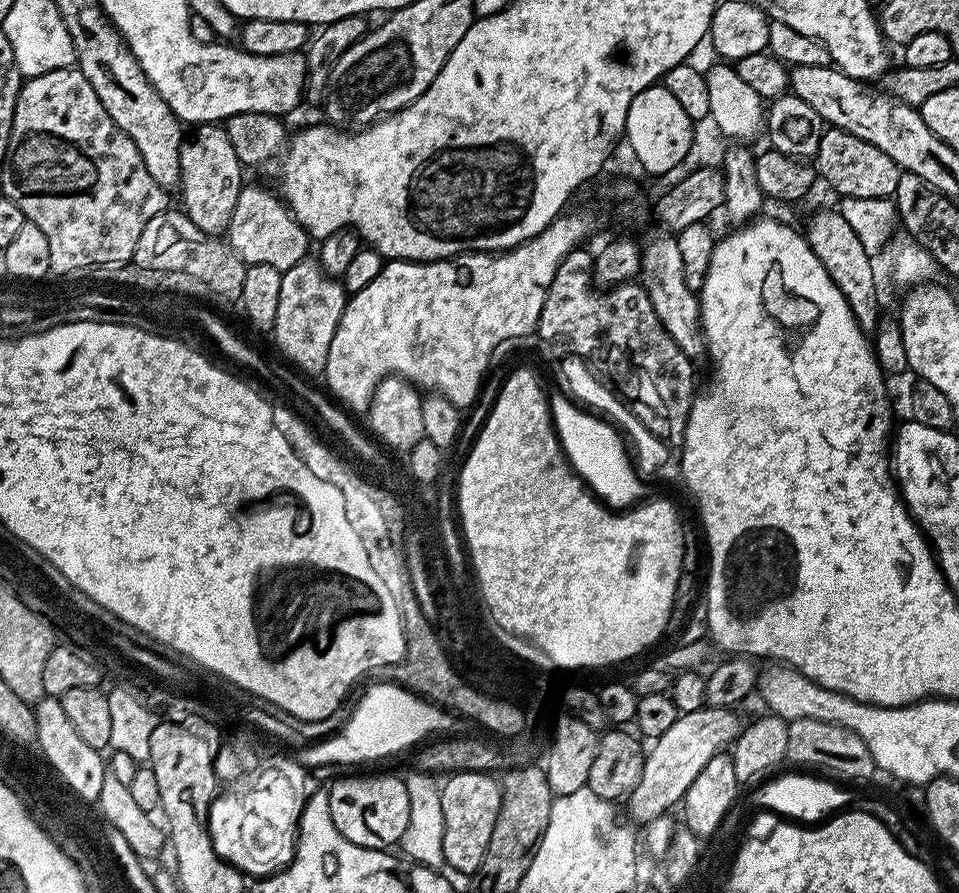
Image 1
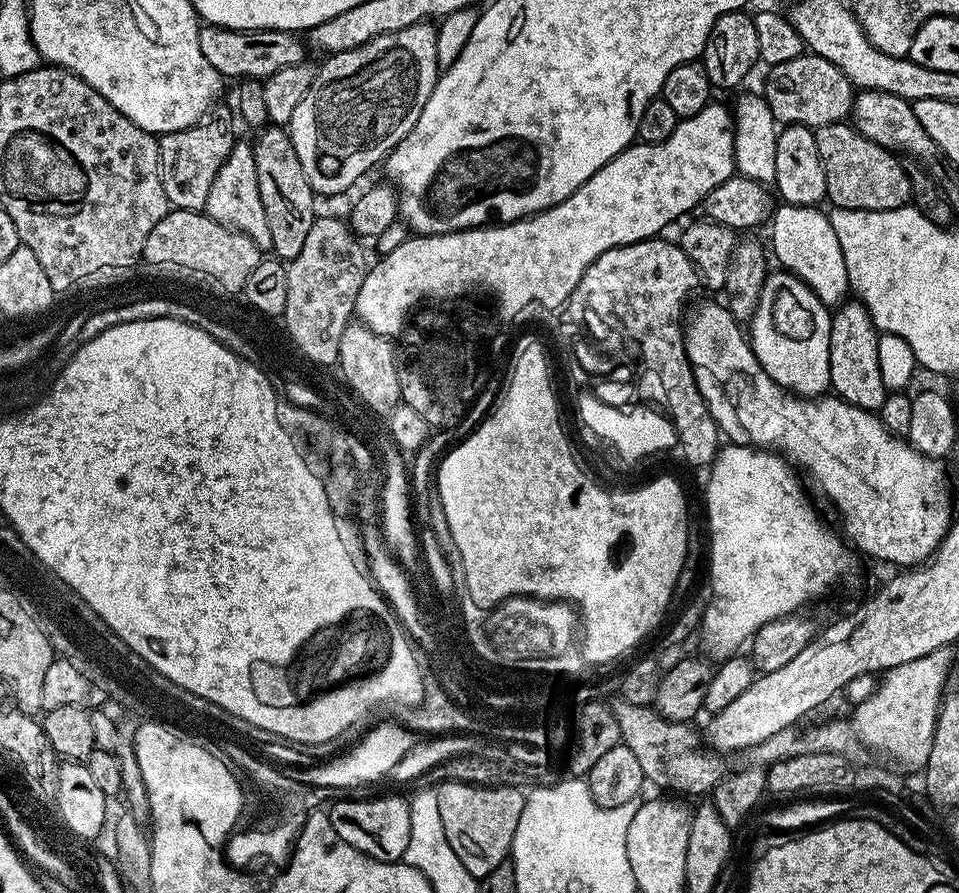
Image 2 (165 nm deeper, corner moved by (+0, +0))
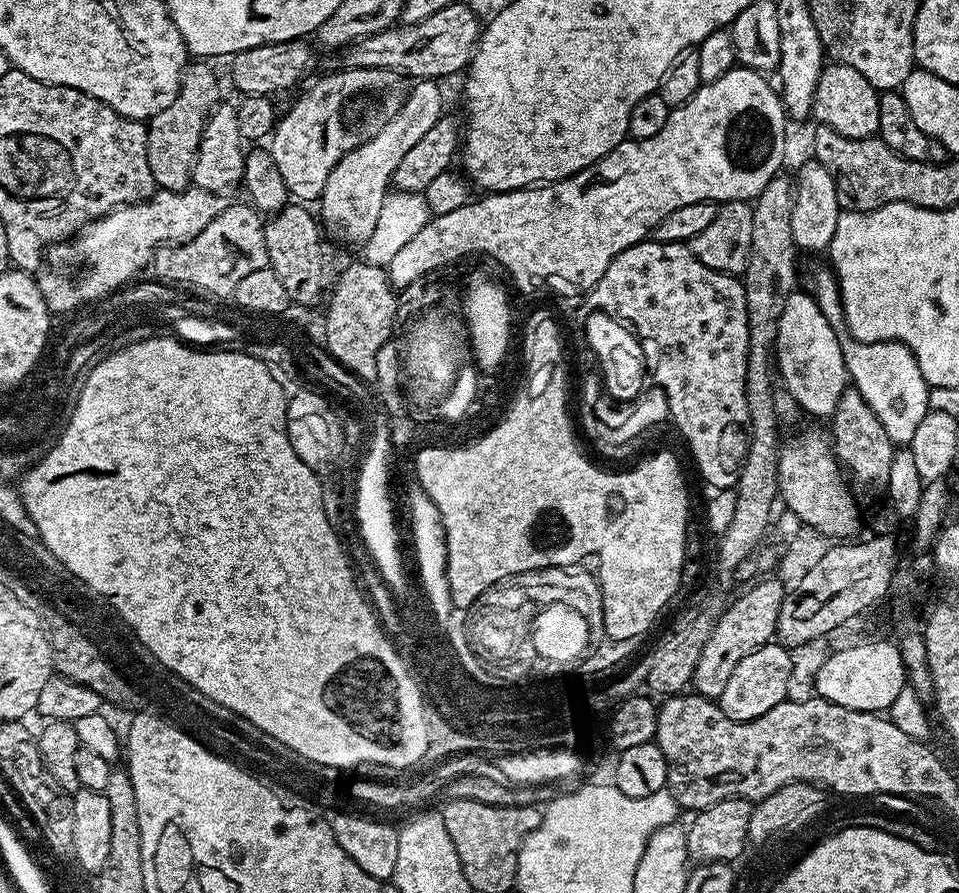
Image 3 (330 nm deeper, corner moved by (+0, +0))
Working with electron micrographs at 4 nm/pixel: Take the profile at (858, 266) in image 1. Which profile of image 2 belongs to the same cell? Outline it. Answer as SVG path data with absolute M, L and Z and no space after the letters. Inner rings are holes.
M852 298L832 312L830 330L830 388L839 399L867 412L879 413L889 390L884 387L879 370L879 340L874 322L859 300Z

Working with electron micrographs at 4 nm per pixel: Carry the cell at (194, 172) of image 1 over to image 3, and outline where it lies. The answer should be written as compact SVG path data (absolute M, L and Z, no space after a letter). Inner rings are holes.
M189 63L180 79L180 88L169 100L166 110L147 121L150 174L154 174L157 189L165 192L185 192L193 183L192 171L196 155L200 153L204 124L212 115L212 109L221 103L220 80L208 64L211 63Z

